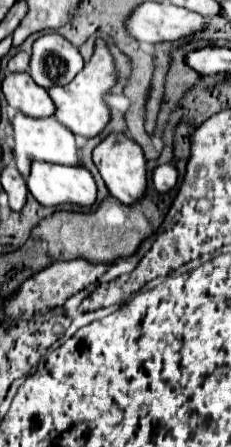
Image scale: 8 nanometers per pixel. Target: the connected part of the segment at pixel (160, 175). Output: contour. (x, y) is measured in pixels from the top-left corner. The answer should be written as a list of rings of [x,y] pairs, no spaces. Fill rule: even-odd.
[[[158,165],[152,173],[152,183],[160,193],[168,193],[176,187],[178,181],[178,169],[174,165]]]

